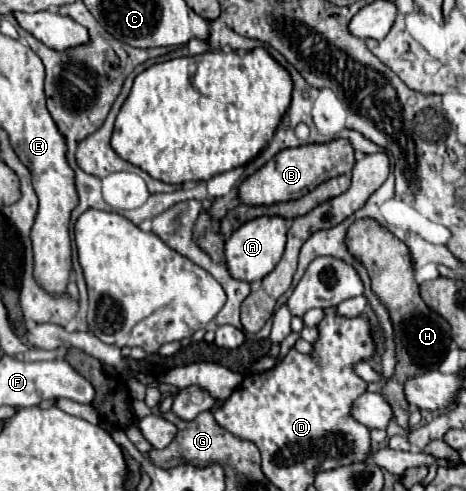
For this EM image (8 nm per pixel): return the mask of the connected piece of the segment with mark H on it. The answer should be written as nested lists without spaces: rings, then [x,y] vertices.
[[[364,218],[364,220],[352,222],[352,226],[346,230],[344,244],[348,252],[364,264],[370,276],[372,292],[376,294],[380,304],[390,314],[394,334],[396,334],[396,370],[394,370],[394,376],[384,384],[380,394],[384,396],[384,400],[388,400],[388,404],[392,404],[396,422],[406,428],[408,426],[408,410],[406,410],[408,402],[404,400],[402,386],[410,376],[436,370],[440,366],[440,360],[444,360],[448,346],[450,346],[450,328],[420,298],[418,284],[414,278],[414,270],[412,270],[410,252],[404,246],[404,242],[400,242],[394,234],[384,230],[376,220]]]

